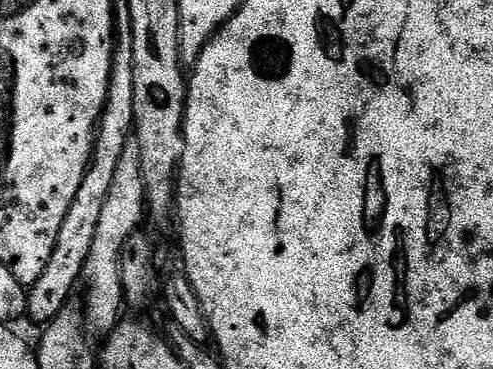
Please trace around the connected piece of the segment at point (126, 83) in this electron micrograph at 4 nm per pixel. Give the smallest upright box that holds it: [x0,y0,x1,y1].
[26,30,136,325]

